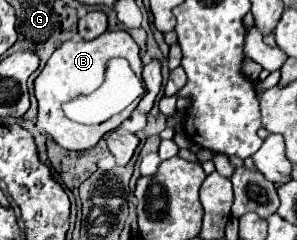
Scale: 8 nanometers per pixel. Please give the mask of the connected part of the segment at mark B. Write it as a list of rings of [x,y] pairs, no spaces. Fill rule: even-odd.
[[[119,30],[119,32],[105,32],[101,34],[99,38],[93,38],[93,40],[69,40],[69,42],[63,42],[55,52],[53,56],[49,58],[49,62],[45,64],[45,68],[41,70],[41,74],[37,76],[35,80],[35,96],[37,96],[37,102],[39,102],[39,114],[37,114],[37,122],[41,124],[41,128],[53,136],[53,140],[63,146],[65,150],[89,150],[93,148],[107,132],[115,130],[123,120],[127,120],[131,116],[131,112],[135,110],[137,102],[133,102],[125,112],[117,114],[113,118],[113,124],[111,122],[101,122],[101,124],[95,124],[95,126],[87,126],[87,124],[77,124],[69,118],[65,118],[65,114],[61,112],[61,104],[71,100],[73,96],[79,96],[79,94],[89,94],[93,92],[101,82],[103,82],[103,72],[105,72],[105,62],[115,58],[115,56],[121,56],[125,58],[133,72],[137,76],[141,76],[141,58],[139,58],[139,46],[135,44],[135,40]]]

